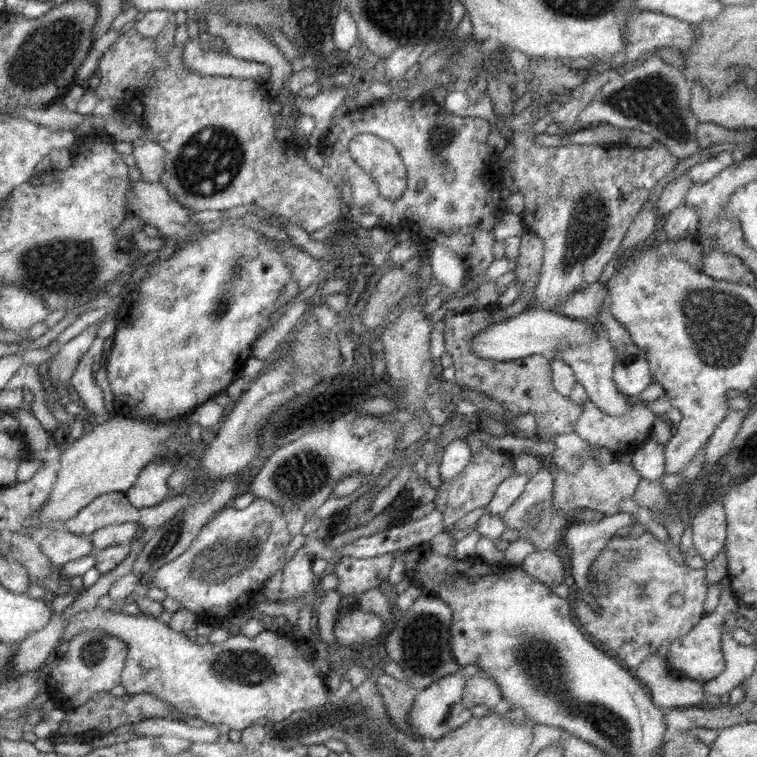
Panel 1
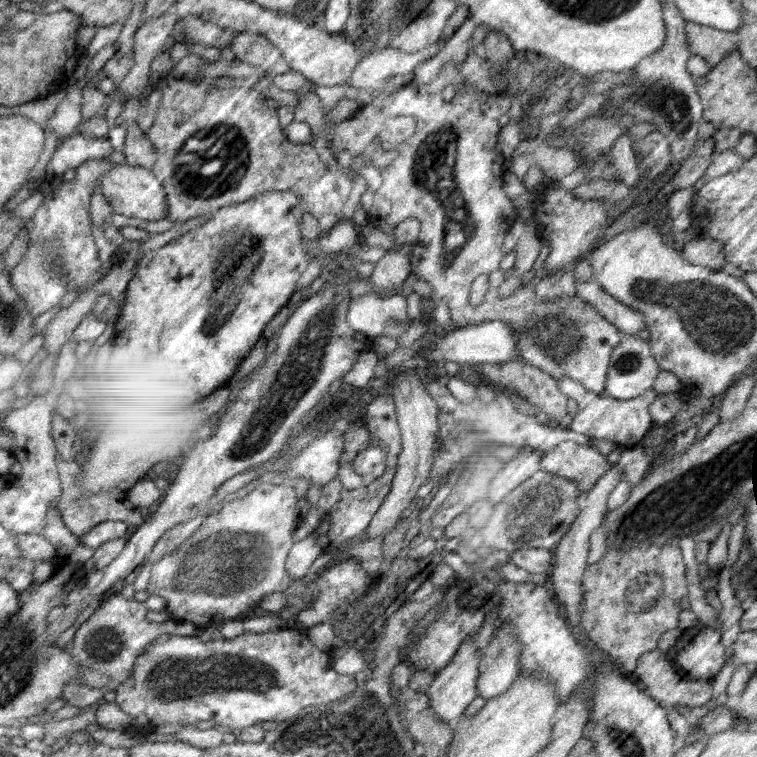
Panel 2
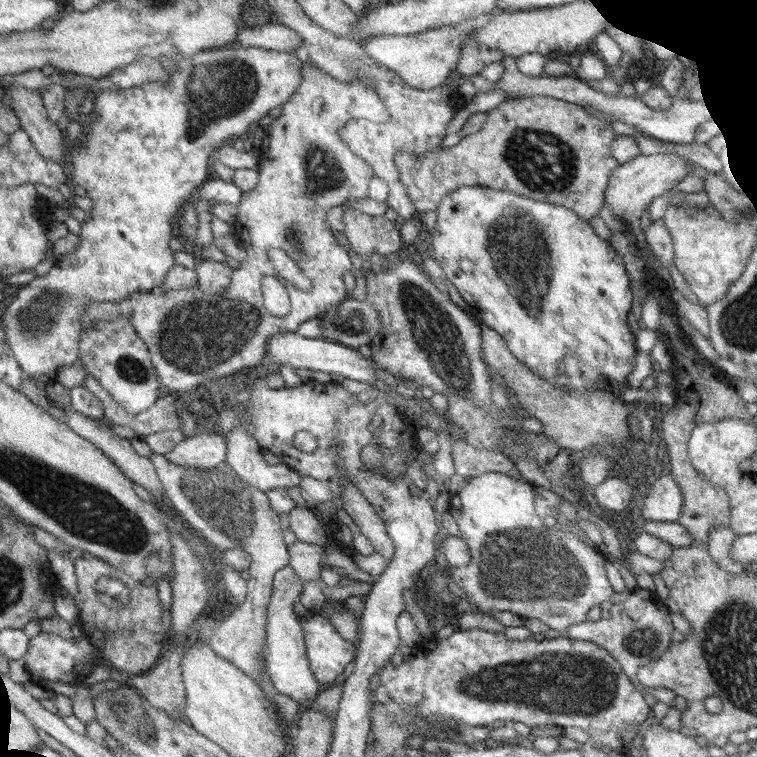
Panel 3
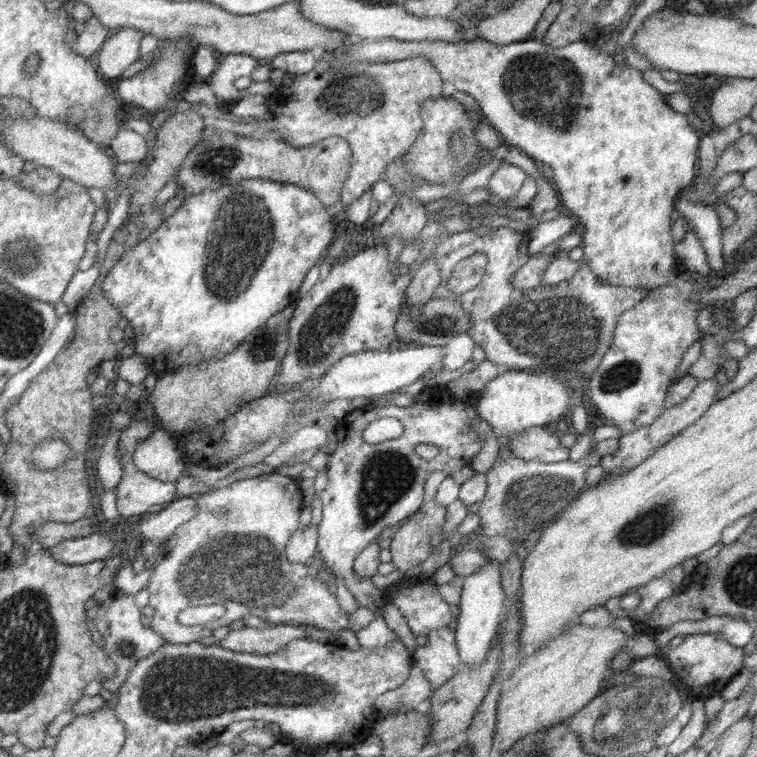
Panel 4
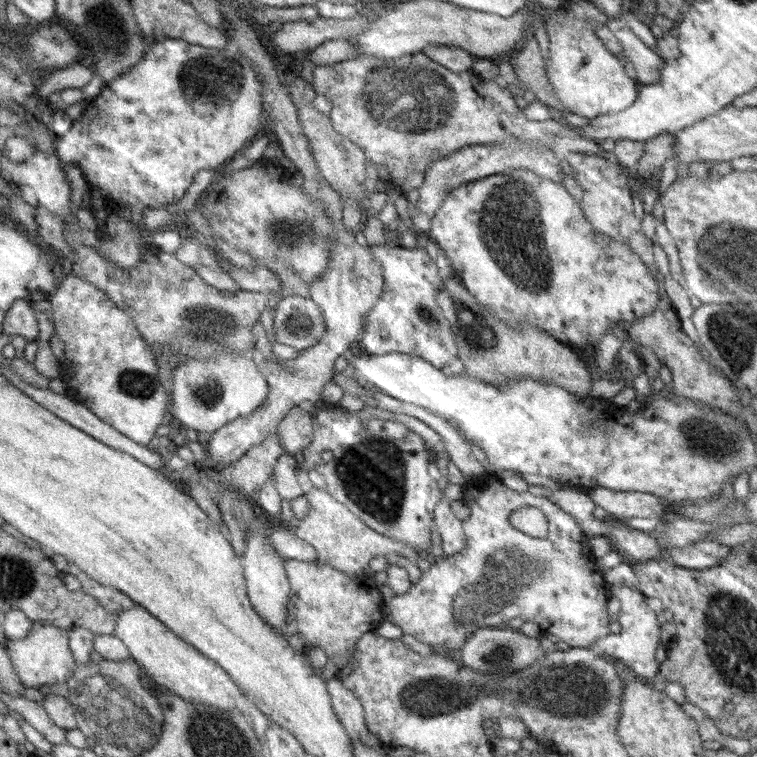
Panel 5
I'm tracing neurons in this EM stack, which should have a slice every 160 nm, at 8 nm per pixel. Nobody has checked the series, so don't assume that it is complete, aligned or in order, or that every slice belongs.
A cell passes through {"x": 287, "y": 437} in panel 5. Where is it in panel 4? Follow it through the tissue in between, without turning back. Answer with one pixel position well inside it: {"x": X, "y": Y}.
{"x": 480, "y": 463}

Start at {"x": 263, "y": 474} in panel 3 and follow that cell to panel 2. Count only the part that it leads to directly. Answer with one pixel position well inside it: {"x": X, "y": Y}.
{"x": 513, "y": 473}

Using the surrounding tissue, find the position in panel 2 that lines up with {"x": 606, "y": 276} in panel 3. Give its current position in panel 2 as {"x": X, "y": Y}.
{"x": 150, "y": 276}

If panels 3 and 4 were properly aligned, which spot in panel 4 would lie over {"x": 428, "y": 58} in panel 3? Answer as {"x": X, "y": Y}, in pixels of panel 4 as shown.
{"x": 328, "y": 58}

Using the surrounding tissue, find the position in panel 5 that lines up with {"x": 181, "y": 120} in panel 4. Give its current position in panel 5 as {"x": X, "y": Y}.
{"x": 575, "y": 120}

